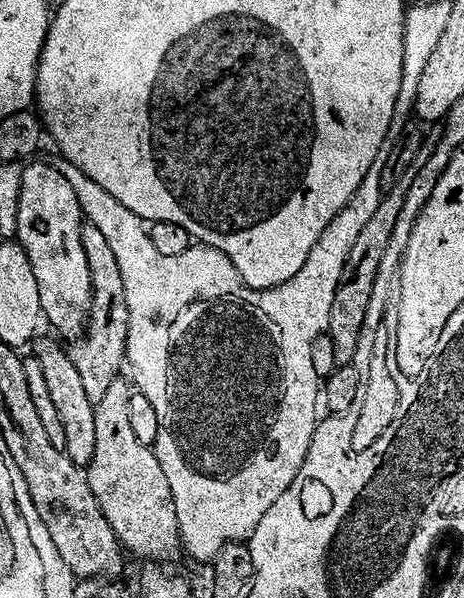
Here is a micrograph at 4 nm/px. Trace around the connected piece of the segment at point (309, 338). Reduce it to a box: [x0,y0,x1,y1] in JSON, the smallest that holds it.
[67,155,385,565]

